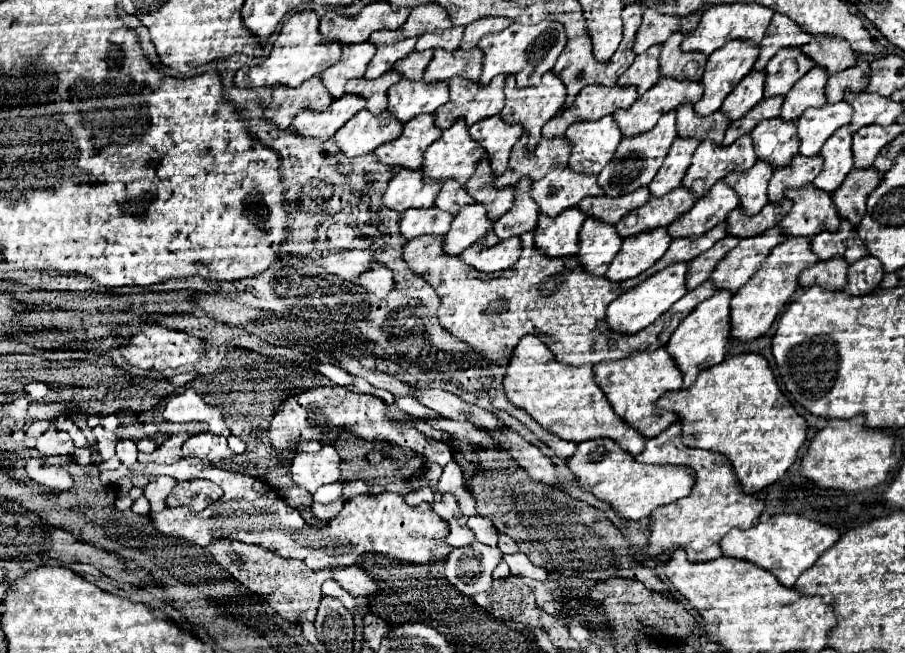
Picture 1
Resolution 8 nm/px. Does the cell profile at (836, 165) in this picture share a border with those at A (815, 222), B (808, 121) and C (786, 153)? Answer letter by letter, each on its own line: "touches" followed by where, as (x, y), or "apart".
A: touches (819, 189)
B: touches (829, 137)
C: apart

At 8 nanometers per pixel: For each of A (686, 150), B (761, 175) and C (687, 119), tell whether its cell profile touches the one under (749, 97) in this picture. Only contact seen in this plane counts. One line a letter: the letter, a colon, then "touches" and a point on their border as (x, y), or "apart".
A: apart
B: apart
C: touches (725, 116)

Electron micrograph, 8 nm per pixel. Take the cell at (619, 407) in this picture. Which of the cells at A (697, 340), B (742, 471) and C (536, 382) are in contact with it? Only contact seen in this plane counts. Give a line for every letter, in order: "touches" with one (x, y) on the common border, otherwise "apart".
A: touches (675, 365)
B: touches (666, 409)
C: touches (613, 409)

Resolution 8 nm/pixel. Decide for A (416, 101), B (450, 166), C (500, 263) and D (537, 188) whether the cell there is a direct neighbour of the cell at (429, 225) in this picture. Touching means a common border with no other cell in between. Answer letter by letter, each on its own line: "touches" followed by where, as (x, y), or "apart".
A: apart
B: apart
C: apart
D: apart

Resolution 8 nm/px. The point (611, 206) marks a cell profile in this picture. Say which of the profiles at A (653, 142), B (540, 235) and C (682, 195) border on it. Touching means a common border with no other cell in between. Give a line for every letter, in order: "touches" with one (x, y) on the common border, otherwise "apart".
A: touches (624, 194)
B: touches (582, 211)
C: touches (633, 209)

